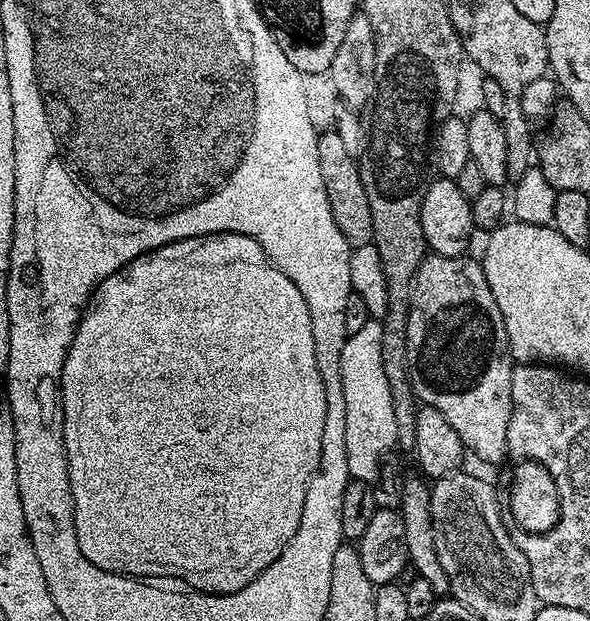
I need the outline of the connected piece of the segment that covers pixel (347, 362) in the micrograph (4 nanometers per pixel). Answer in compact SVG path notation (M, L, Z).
M369 319L365 322L361 330L357 333L348 335L345 346L341 350L341 366L337 369L337 375L341 378L341 394L345 394L345 455L349 461L349 474L352 481L359 481L374 485L381 470L381 460L387 452L392 451L398 445L397 438L397 414L393 414L393 390L389 386L389 377L385 374L385 361L381 359L381 330L383 329L382 320Z

